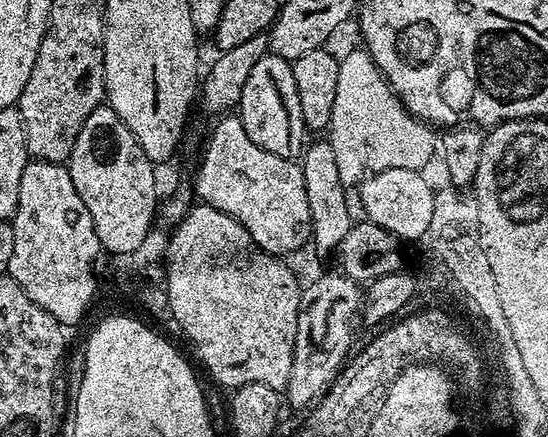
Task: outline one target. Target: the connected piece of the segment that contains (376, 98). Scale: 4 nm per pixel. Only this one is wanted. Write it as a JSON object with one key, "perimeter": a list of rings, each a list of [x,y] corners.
{"perimeter":[[[359,50],[348,53],[346,57],[343,55],[339,59],[338,69],[340,78],[336,78],[336,103],[332,106],[328,139],[333,153],[336,154],[336,170],[340,172],[340,182],[347,186],[358,186],[372,175],[396,170],[397,167],[422,172],[425,164],[436,156],[435,129],[407,112],[397,94],[390,89],[389,82],[380,74],[369,52]]]}

